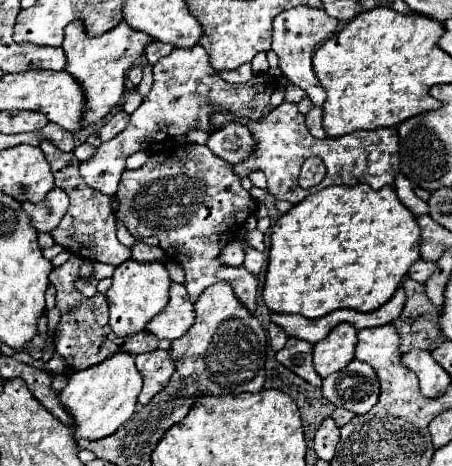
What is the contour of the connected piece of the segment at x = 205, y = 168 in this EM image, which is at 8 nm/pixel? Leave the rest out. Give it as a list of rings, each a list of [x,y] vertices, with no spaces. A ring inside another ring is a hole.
[[[182,144],[174,148],[174,152],[160,150],[150,154],[142,168],[126,170],[122,174],[116,200],[116,218],[128,228],[128,232],[136,240],[156,236],[160,248],[184,268],[184,286],[192,302],[196,302],[208,286],[230,282],[234,296],[250,314],[254,314],[258,278],[244,266],[232,268],[216,262],[222,248],[238,236],[246,218],[258,208],[258,202],[242,188],[230,162],[214,156],[208,146],[198,144]],[[188,184],[194,184],[194,188],[186,190]]]

